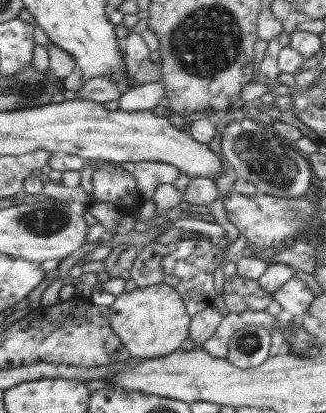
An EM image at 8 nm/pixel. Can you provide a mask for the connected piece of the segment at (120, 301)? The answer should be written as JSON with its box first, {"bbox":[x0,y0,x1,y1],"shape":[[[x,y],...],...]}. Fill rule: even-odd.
{"bbox":[111,283,191,359],"shape":[[[160,283],[123,292],[117,296],[111,308],[112,329],[131,350],[131,357],[156,359],[172,355],[191,336],[191,314],[188,313],[183,296],[172,285]]]}

